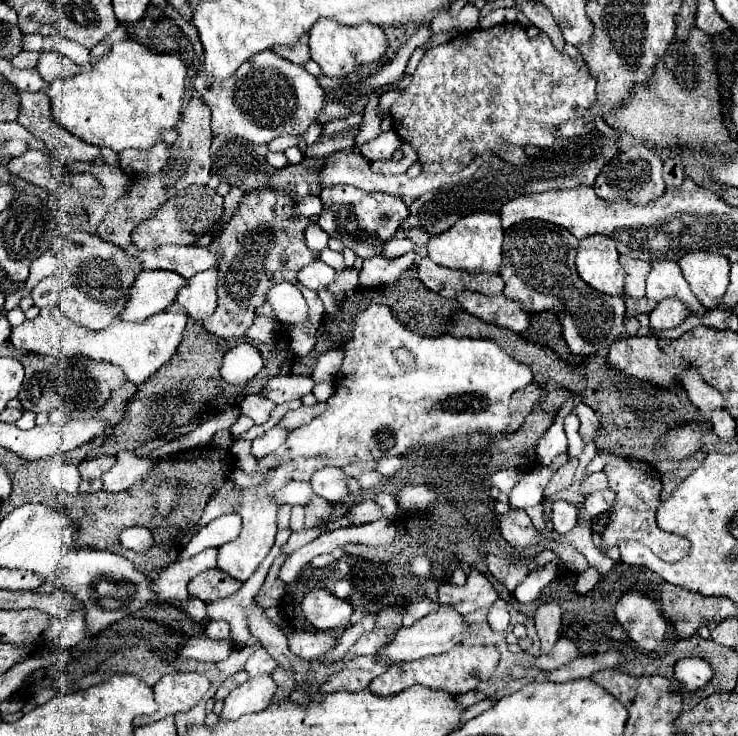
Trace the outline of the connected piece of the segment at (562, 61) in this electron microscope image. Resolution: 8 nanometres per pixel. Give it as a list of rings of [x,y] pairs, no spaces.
[[[503,22],[499,26],[493,26],[489,30],[469,30],[469,32],[463,32],[461,36],[449,40],[447,44],[441,44],[441,46],[433,46],[429,48],[417,70],[413,72],[411,76],[411,82],[409,86],[405,86],[405,92],[395,100],[395,104],[391,106],[391,118],[393,118],[393,126],[395,126],[395,132],[399,134],[399,138],[407,144],[411,144],[413,150],[417,150],[419,154],[419,162],[423,162],[423,172],[459,172],[463,170],[475,156],[481,156],[481,154],[493,154],[495,148],[503,142],[507,144],[517,144],[517,146],[551,146],[555,142],[555,136],[562,136],[566,138],[573,138],[575,136],[582,136],[589,133],[591,130],[587,130],[586,118],[587,111],[595,102],[595,80],[593,80],[593,74],[585,68],[581,68],[577,64],[575,58],[559,52],[553,44],[551,44],[551,38],[549,36],[535,36],[533,40],[527,38],[525,34],[525,28],[521,28],[519,24],[509,24],[509,22]]]

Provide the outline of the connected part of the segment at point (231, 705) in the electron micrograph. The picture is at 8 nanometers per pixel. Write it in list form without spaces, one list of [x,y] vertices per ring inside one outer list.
[[[271,676],[249,678],[245,684],[237,686],[225,698],[225,708],[221,718],[235,720],[249,712],[261,712],[271,704],[275,692],[277,692],[277,684],[273,682]]]

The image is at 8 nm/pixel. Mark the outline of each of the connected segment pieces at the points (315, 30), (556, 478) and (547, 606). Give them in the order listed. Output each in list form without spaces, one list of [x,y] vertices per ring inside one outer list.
[[[319,20],[309,32],[309,54],[315,60],[325,76],[347,76],[355,72],[359,66],[373,64],[385,56],[387,40],[379,26],[375,24],[359,24],[359,26],[343,26],[333,20]]]
[[[565,464],[563,468],[559,468],[559,470],[551,476],[551,480],[549,480],[547,488],[545,488],[545,496],[549,498],[549,496],[553,496],[553,494],[559,492],[559,490],[567,490],[567,488],[573,484],[575,470],[577,470],[577,464]]]
[[[549,600],[537,608],[533,620],[535,620],[537,634],[541,638],[541,654],[547,654],[557,642],[559,628],[561,628],[561,616],[563,616],[563,610],[555,600]]]

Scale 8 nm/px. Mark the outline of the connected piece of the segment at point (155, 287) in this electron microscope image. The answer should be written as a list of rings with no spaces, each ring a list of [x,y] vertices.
[[[143,270],[137,274],[129,300],[121,310],[123,320],[141,322],[171,306],[177,292],[187,284],[183,276],[169,270]]]

